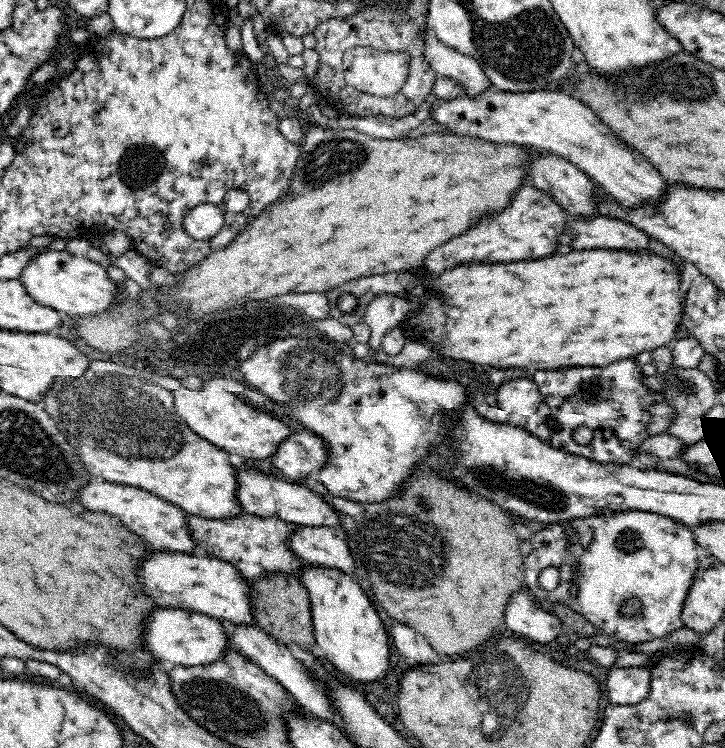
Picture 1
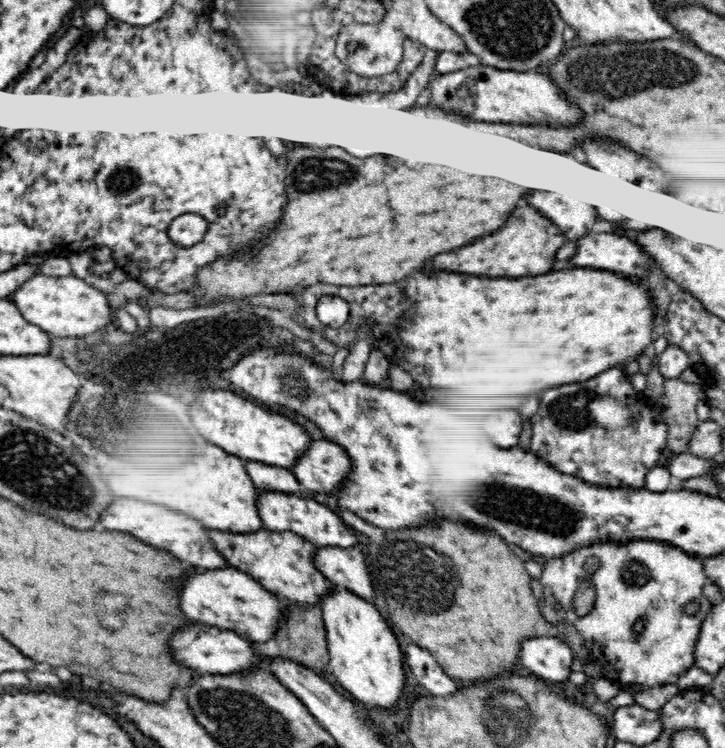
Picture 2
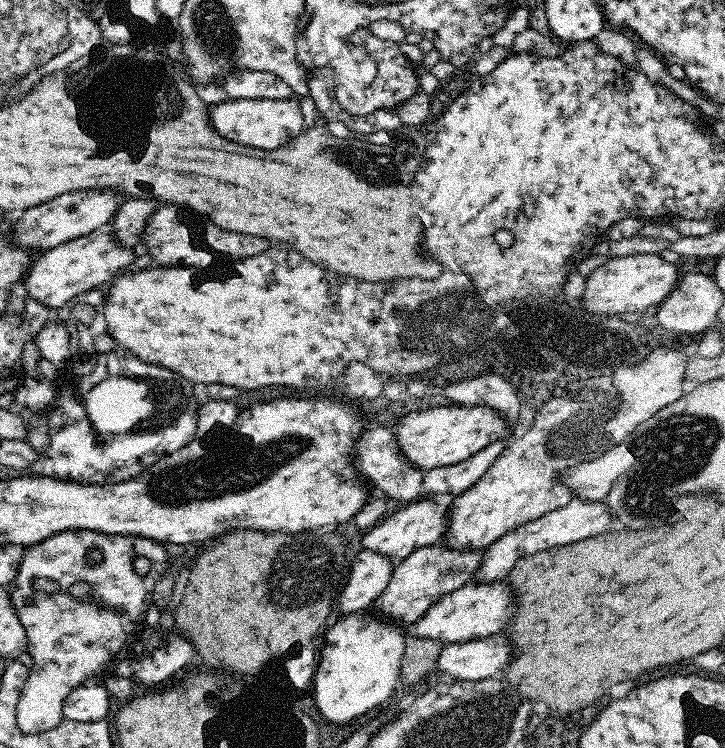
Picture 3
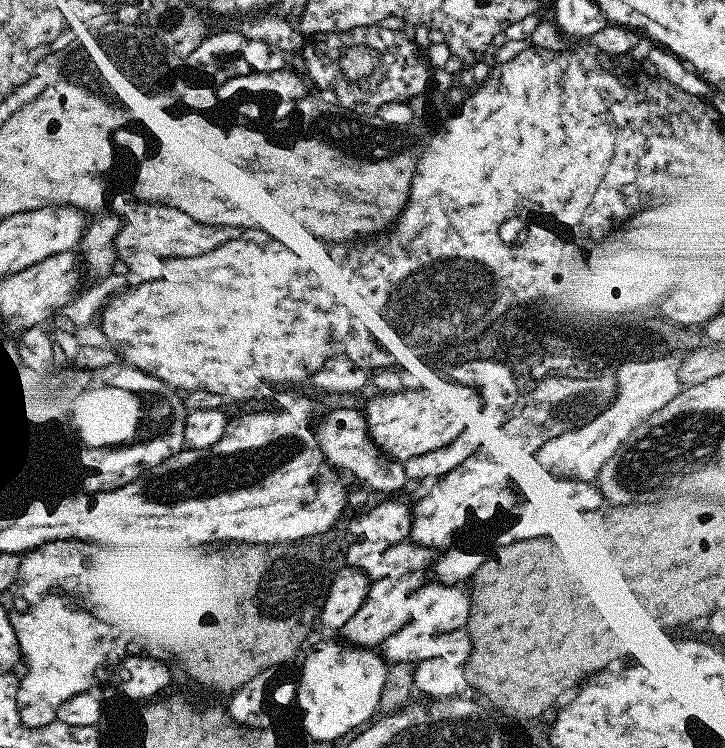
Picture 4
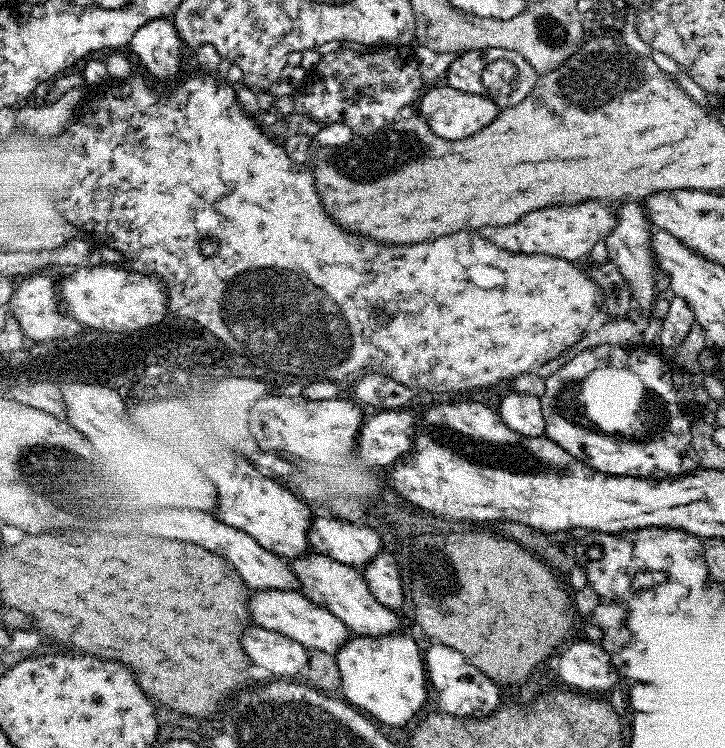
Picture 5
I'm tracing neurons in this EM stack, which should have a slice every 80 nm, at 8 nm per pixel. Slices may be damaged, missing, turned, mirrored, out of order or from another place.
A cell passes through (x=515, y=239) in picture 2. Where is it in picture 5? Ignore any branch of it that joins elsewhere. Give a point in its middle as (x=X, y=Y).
(x=568, y=232)

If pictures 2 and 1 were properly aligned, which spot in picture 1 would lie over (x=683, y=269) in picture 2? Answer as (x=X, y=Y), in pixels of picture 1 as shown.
(x=699, y=254)

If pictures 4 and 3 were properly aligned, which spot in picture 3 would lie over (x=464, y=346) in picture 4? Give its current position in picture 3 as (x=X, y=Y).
(x=473, y=369)

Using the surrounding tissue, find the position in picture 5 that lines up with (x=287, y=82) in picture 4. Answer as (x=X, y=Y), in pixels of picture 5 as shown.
(x=440, y=100)

